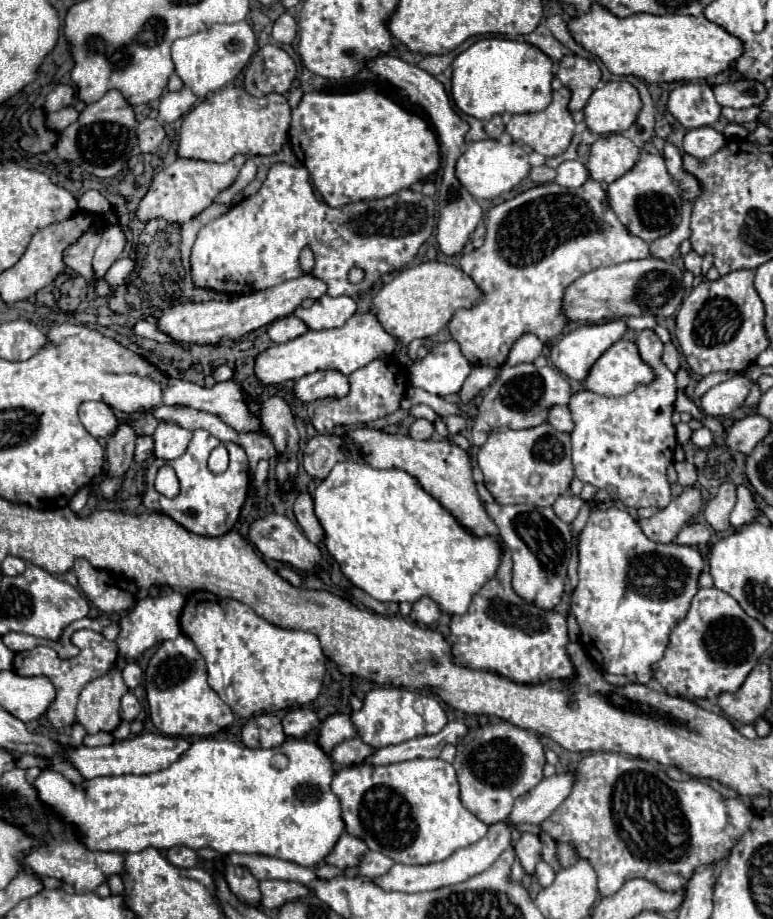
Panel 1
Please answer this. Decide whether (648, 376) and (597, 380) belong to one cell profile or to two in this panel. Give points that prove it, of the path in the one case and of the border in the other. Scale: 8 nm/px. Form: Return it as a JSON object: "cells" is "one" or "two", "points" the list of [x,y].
{"cells":"one","points":[[608,383]]}

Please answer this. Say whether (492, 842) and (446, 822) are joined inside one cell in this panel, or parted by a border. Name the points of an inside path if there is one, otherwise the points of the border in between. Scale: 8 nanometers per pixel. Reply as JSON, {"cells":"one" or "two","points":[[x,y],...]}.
{"cells":"two","points":[[395,863],[415,866],[441,862],[449,858],[456,850],[482,840],[488,833],[489,827]]}

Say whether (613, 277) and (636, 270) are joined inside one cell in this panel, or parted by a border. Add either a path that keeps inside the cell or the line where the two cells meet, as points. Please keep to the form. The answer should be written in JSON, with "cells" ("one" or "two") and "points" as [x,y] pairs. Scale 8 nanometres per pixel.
{"cells":"one","points":[[624,271]]}

